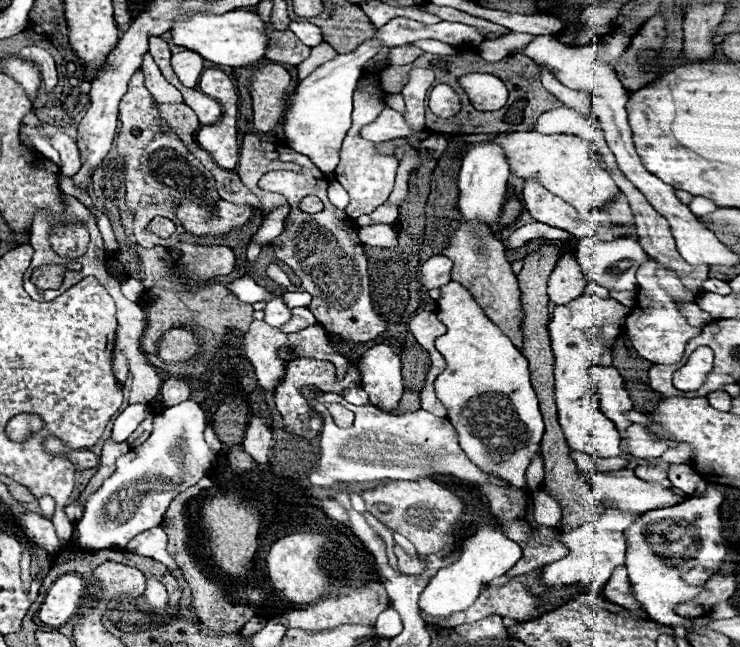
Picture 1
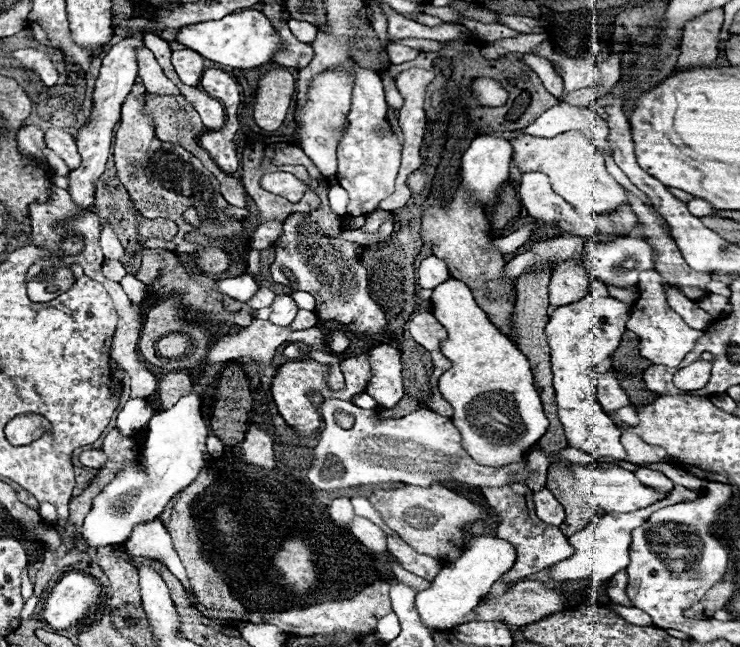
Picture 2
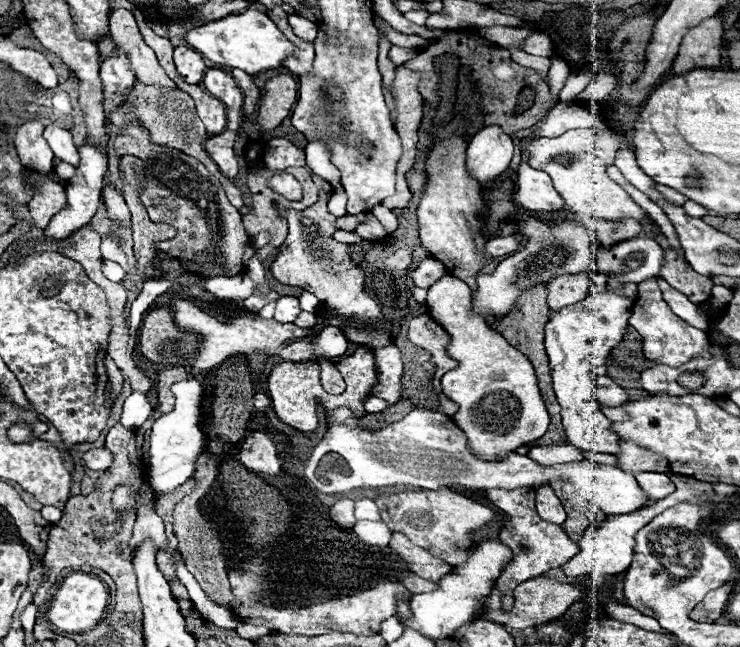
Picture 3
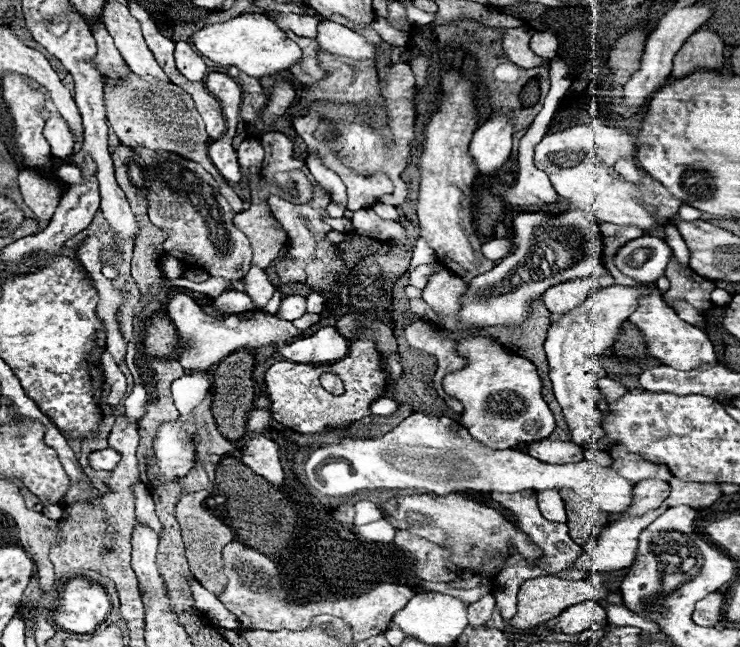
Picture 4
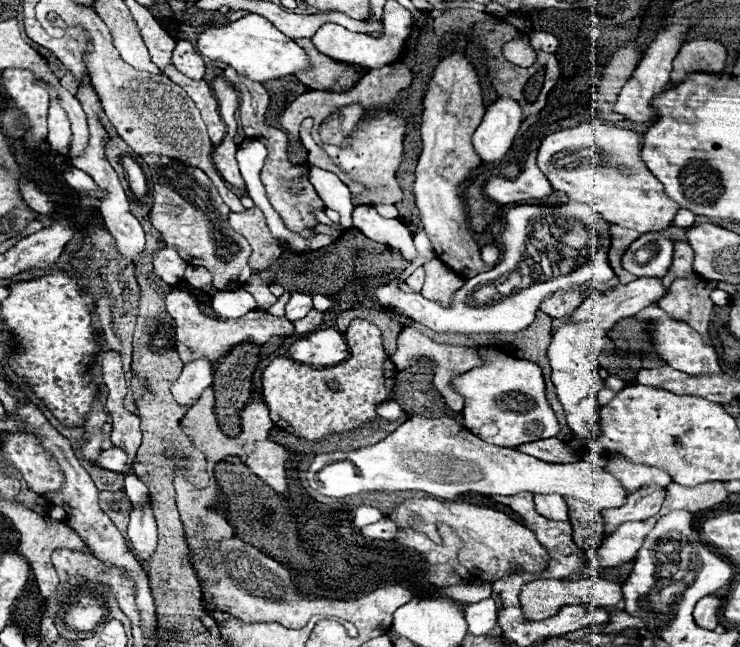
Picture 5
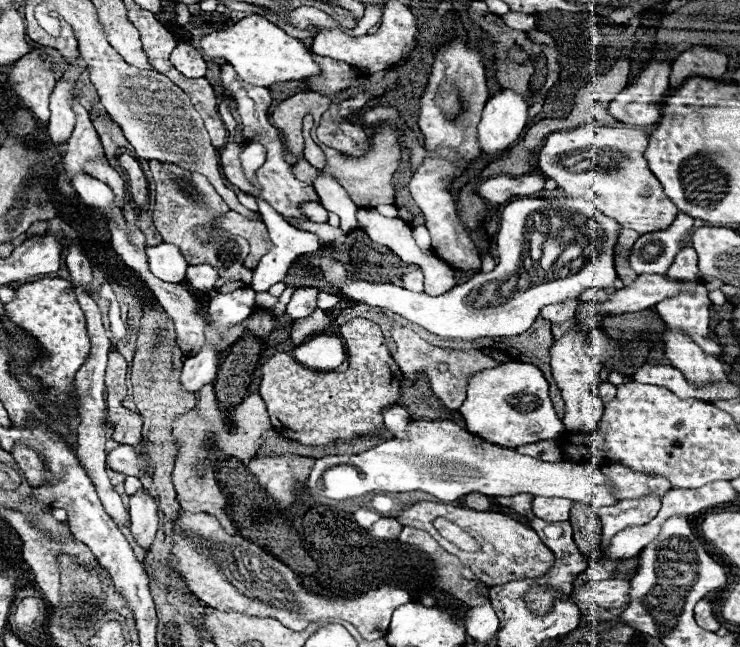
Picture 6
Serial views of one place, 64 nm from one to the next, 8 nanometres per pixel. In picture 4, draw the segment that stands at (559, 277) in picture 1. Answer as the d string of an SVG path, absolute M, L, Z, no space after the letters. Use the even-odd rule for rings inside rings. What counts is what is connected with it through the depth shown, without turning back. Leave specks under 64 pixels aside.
M576 278L568 282L554 284L544 292L544 304L552 314L564 314L566 310L574 310L578 304L586 300L588 294L596 290L594 278Z

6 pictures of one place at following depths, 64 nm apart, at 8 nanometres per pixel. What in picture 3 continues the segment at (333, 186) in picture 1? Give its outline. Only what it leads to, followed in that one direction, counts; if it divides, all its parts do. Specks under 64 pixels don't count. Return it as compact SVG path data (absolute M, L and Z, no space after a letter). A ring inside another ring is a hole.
M336 188L336 190L332 192L330 202L328 202L328 210L330 210L336 218L340 218L340 216L346 214L346 192L344 192L344 190Z

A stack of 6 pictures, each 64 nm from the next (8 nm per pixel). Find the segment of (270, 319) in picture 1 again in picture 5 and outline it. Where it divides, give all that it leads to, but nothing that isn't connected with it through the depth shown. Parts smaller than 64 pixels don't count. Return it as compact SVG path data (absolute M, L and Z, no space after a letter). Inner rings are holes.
M294 292L286 302L286 318L292 322L306 316L310 310L312 310L312 294Z

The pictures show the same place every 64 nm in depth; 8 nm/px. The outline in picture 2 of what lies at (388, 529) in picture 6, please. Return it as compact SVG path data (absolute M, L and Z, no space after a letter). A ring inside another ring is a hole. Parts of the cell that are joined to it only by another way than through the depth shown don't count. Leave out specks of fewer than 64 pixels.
M354 516L350 532L370 550L374 550L376 554L384 554L386 552L386 534L370 520L362 518L362 516Z

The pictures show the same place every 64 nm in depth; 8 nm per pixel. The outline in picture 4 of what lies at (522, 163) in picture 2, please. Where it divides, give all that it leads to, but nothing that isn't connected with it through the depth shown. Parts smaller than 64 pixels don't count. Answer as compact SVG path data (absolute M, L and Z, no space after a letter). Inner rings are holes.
M594 120L588 126L574 126L558 134L544 136L540 144L534 148L534 164L544 170L556 192L568 200L572 210L582 210L586 214L596 216L600 222L612 222L620 226L638 226L642 230L658 228L664 220L670 220L678 208L682 206L680 198L674 198L662 184L652 180L648 174L644 174L644 180L640 186L630 184L626 180L616 180L608 174L608 166L612 166L622 156L636 154L634 136L622 132L620 128L604 126L600 120ZM636 198L642 198L644 202L652 204L658 212L650 216L642 204L636 202Z

